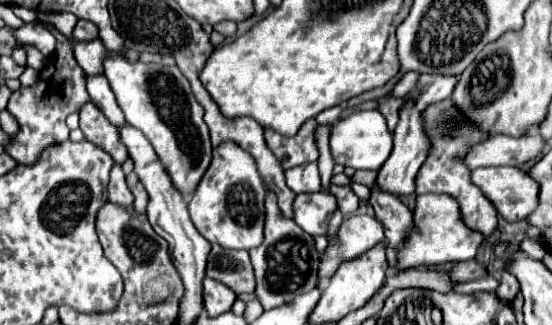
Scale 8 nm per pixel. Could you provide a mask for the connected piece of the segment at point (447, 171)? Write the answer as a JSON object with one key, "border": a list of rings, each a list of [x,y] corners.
{"border":[[[451,100],[429,106],[423,112],[423,122],[425,122],[425,130],[433,142],[433,148],[417,174],[417,194],[433,192],[433,194],[447,194],[447,196],[455,198],[459,202],[461,220],[467,224],[467,228],[481,232],[483,238],[487,240],[497,228],[497,210],[489,200],[485,200],[483,192],[479,192],[479,188],[475,188],[471,184],[471,172],[461,162],[467,148],[471,144],[487,138],[487,134],[481,132],[479,128],[473,128],[471,124],[467,124],[465,116],[459,110],[455,110]]]}

